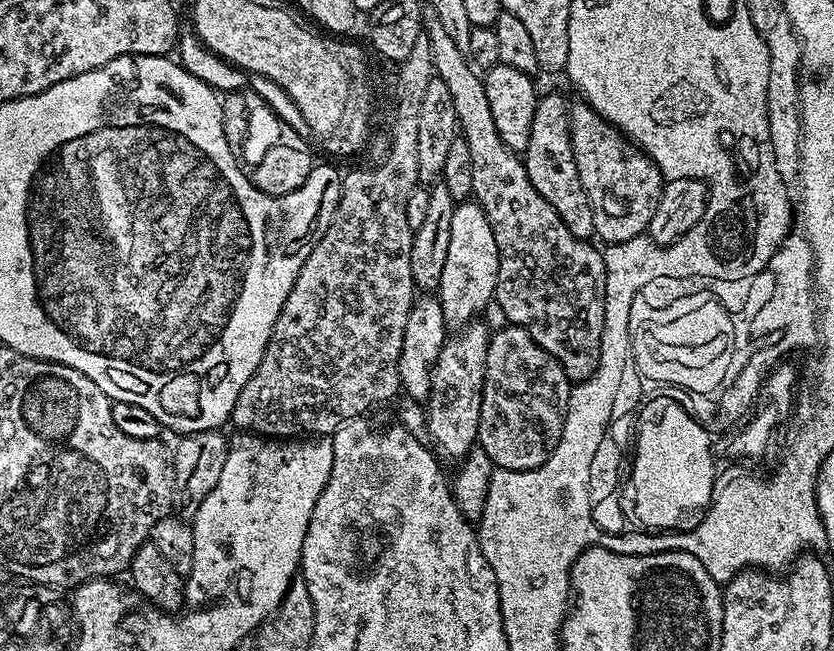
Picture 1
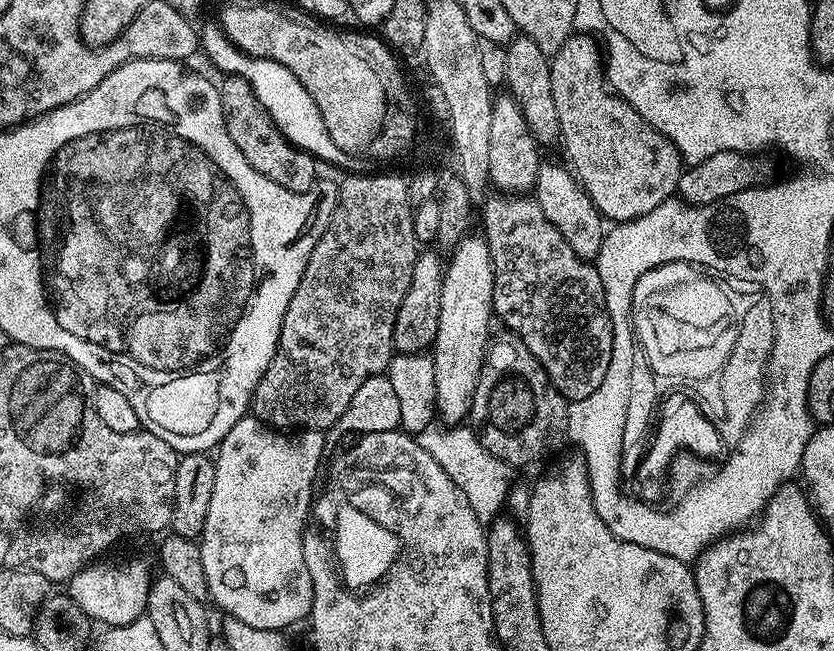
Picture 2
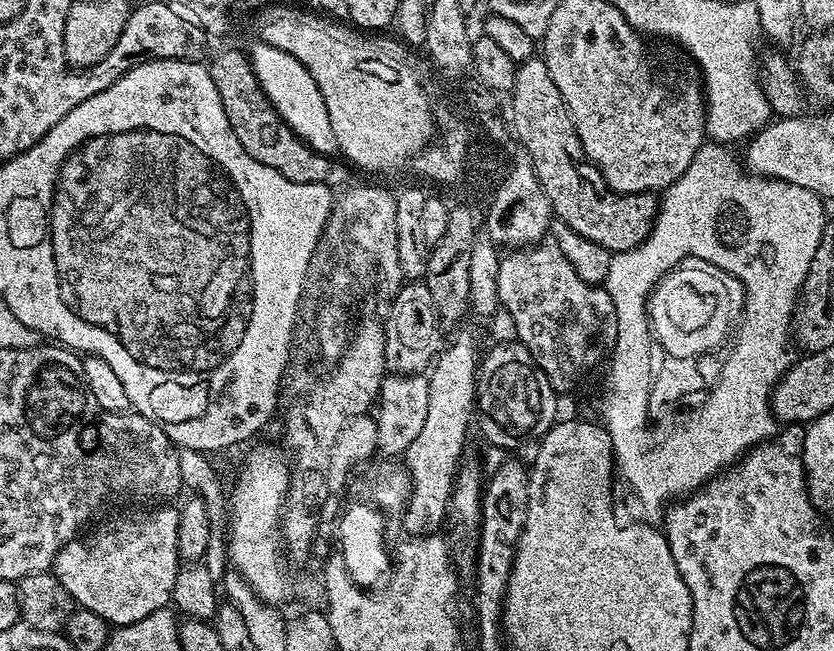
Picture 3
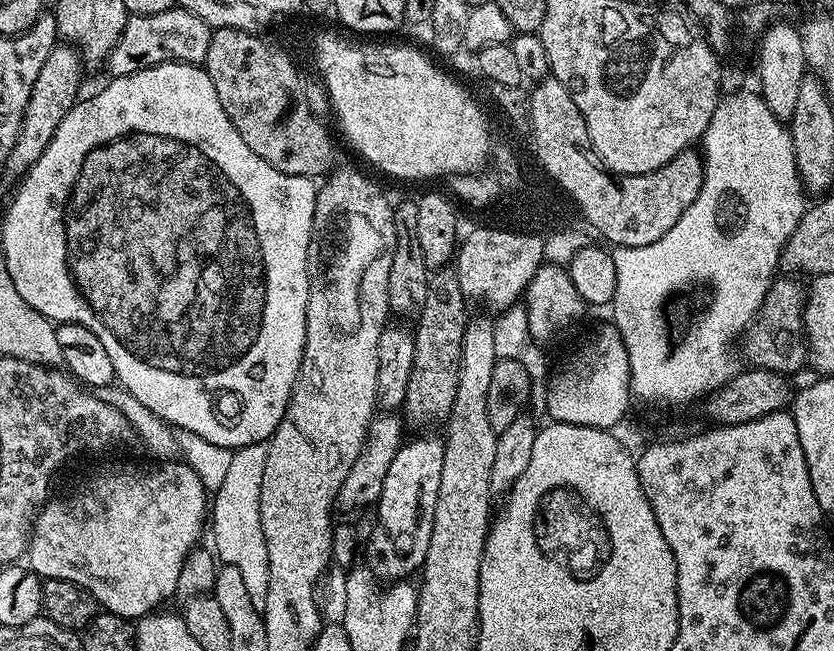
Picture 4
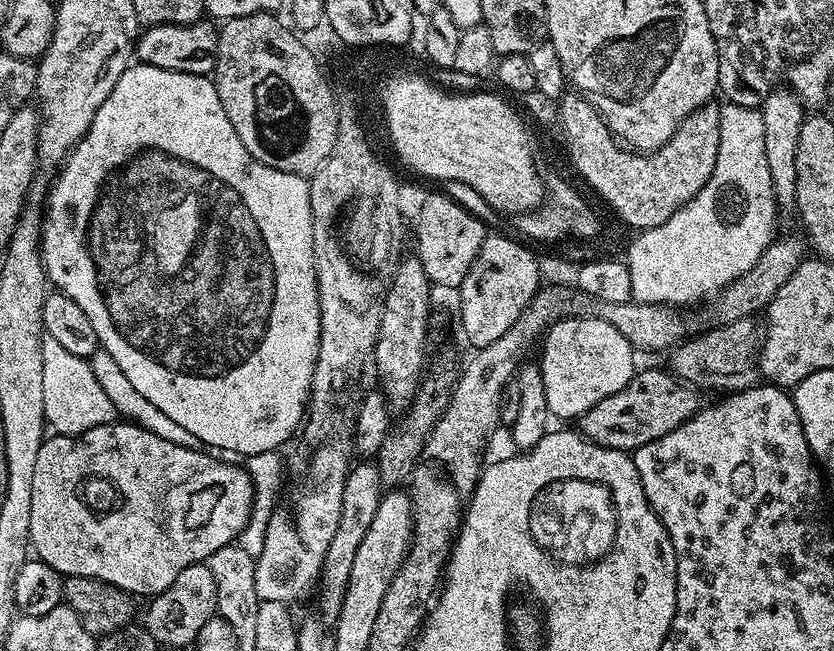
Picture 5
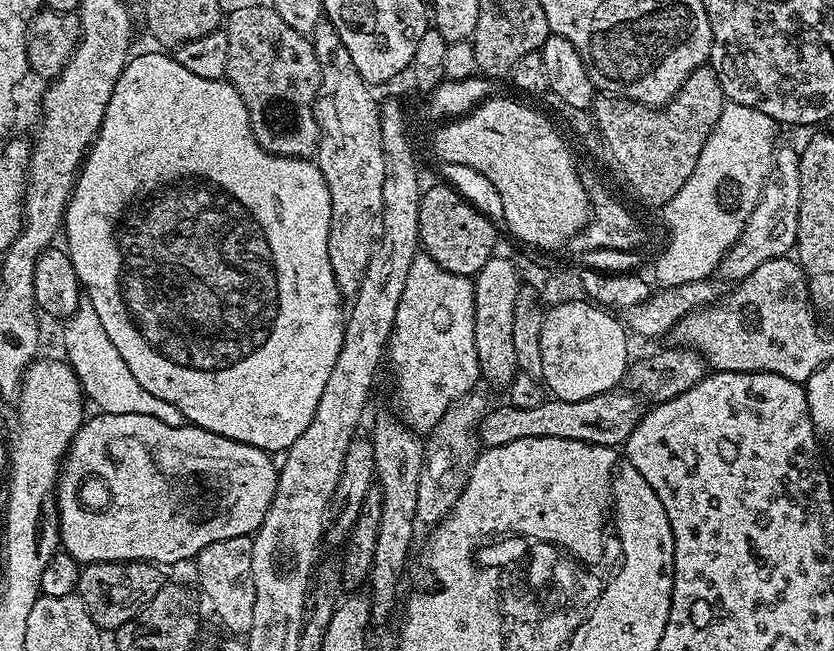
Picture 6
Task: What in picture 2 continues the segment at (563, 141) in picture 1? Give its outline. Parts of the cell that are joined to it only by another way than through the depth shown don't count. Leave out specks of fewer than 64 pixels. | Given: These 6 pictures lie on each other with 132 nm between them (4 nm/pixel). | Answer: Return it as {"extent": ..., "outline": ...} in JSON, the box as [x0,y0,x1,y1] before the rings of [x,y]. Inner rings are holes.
{"extent":[534,163,606,262],"outline":[[[541,163],[534,189],[534,199],[538,202],[538,206],[542,206],[542,214],[546,214],[546,218],[550,218],[550,222],[554,224],[554,230],[558,230],[562,238],[566,238],[570,250],[574,250],[578,258],[592,262],[602,250],[606,221],[594,206],[590,194],[586,194],[580,181],[563,163],[561,164]]]}

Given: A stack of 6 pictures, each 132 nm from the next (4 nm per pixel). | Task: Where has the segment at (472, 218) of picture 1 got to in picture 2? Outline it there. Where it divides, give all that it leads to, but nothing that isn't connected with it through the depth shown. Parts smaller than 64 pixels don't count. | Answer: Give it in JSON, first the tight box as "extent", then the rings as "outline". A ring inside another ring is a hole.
{"extent":[430,234,494,426],"outline":[[[469,234],[451,249],[447,257],[442,282],[442,310],[438,314],[438,334],[430,349],[434,362],[436,411],[448,426],[460,426],[469,419],[472,399],[484,365],[484,352],[488,349],[488,327],[494,324],[492,295],[494,270],[488,244],[483,235]]]}

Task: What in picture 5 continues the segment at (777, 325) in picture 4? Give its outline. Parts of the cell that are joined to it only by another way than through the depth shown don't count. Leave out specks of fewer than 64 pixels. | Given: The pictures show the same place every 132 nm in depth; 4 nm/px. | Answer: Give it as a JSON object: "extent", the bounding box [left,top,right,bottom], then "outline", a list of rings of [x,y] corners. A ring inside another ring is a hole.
{"extent":[670,319,761,390],"outline":[[[755,319],[720,322],[701,336],[689,335],[671,349],[670,371],[678,380],[697,389],[743,390],[761,379],[758,367],[758,324]]]}

